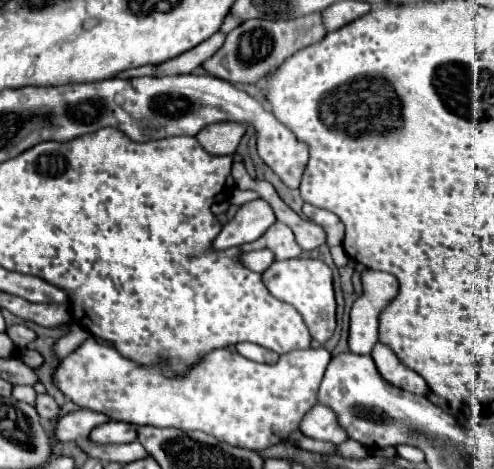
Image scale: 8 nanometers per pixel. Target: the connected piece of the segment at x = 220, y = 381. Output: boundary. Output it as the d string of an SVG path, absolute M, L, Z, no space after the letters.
M90 337L56 365L52 381L78 407L104 413L116 421L198 429L230 445L264 451L286 441L290 431L298 429L304 413L316 405L316 389L330 357L328 349L316 347L284 353L278 363L262 365L230 349L216 349L186 377L168 379L158 369L140 367L120 357L114 347Z

